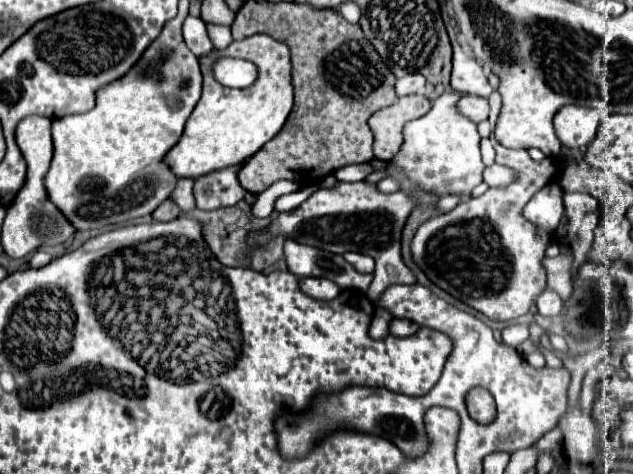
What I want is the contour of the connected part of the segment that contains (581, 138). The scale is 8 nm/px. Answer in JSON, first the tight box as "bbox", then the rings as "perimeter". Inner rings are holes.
{"bbox":[555,105,601,149],"perimeter":[[[565,105],[555,115],[555,135],[567,149],[585,149],[595,139],[601,115],[595,109]]]}

